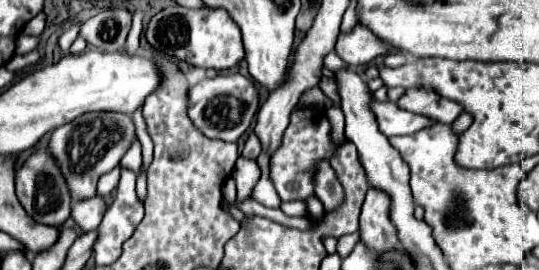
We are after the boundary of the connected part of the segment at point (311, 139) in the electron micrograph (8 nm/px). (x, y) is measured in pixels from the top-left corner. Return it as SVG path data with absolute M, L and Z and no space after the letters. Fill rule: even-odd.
M314 107L296 109L290 117L290 125L284 133L280 149L270 159L270 177L282 201L308 199L314 195L314 177L320 161L330 161L340 145L332 139L332 125L326 111Z

